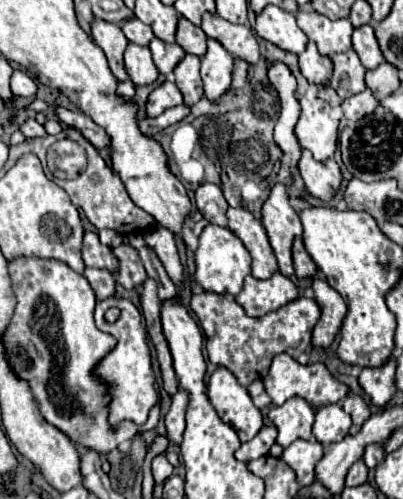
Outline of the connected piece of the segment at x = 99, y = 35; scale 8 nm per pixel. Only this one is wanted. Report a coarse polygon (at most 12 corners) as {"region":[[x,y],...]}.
{"region":[[94,20],[92,38],[102,46],[112,74],[128,80],[124,50],[118,24]]}

